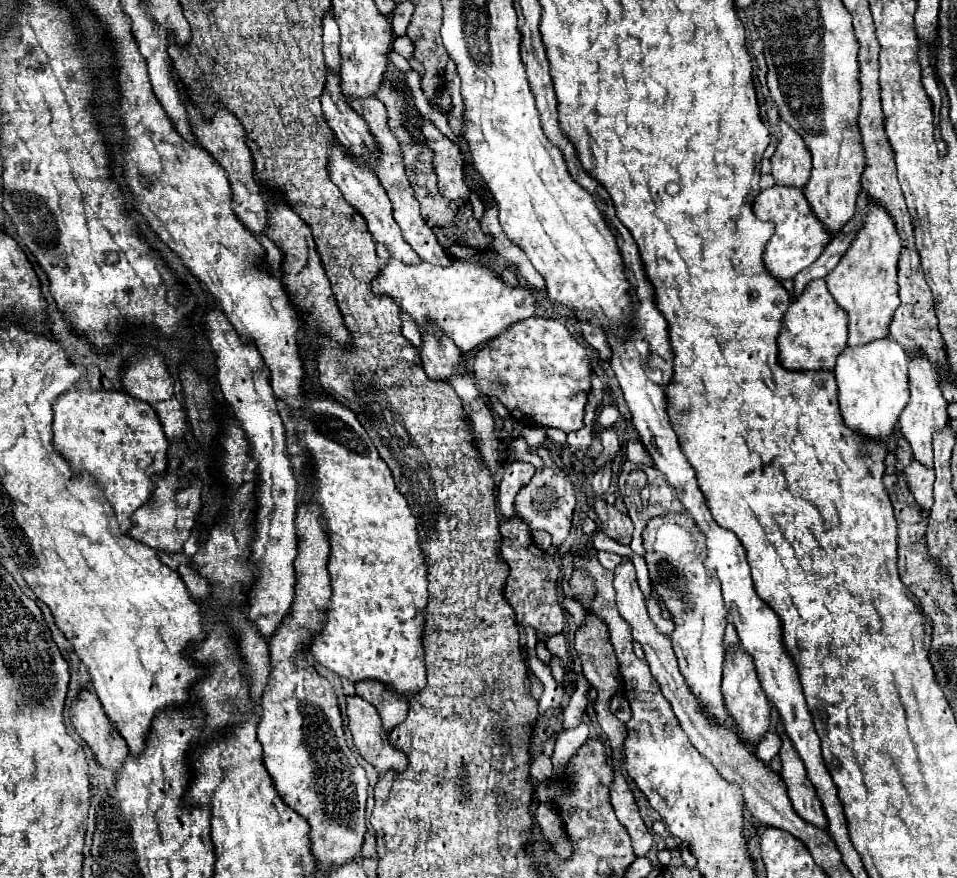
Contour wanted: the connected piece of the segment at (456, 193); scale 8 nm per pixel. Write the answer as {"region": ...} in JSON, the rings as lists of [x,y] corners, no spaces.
{"region":[[[422,117],[420,131],[424,135],[426,147],[434,153],[434,169],[438,175],[438,189],[440,193],[450,199],[468,199],[470,187],[464,183],[464,163],[458,151],[458,145],[450,141],[430,119]]]}

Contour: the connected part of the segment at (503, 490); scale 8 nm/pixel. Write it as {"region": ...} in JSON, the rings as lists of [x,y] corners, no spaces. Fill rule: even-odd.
{"region":[[[510,461],[502,473],[500,485],[498,485],[498,509],[504,519],[512,519],[516,515],[514,511],[514,497],[520,487],[524,487],[534,475],[534,467],[530,463],[522,461]]]}

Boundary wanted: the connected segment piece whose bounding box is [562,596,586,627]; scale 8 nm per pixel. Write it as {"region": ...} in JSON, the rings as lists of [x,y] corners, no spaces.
{"region":[[[564,596],[563,607],[573,616],[575,624],[577,627],[584,624],[584,619],[586,618],[586,612],[576,601],[569,599],[567,596]]]}

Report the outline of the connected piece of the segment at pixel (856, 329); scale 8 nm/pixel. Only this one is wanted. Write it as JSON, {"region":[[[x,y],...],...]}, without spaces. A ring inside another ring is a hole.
{"region":[[[870,199],[862,219],[862,229],[858,229],[836,269],[824,277],[832,297],[850,317],[848,345],[864,345],[890,335],[888,325],[892,321],[892,313],[900,305],[896,281],[900,249],[900,235],[896,233],[896,227],[892,227],[892,217],[888,217],[888,213]]]}

